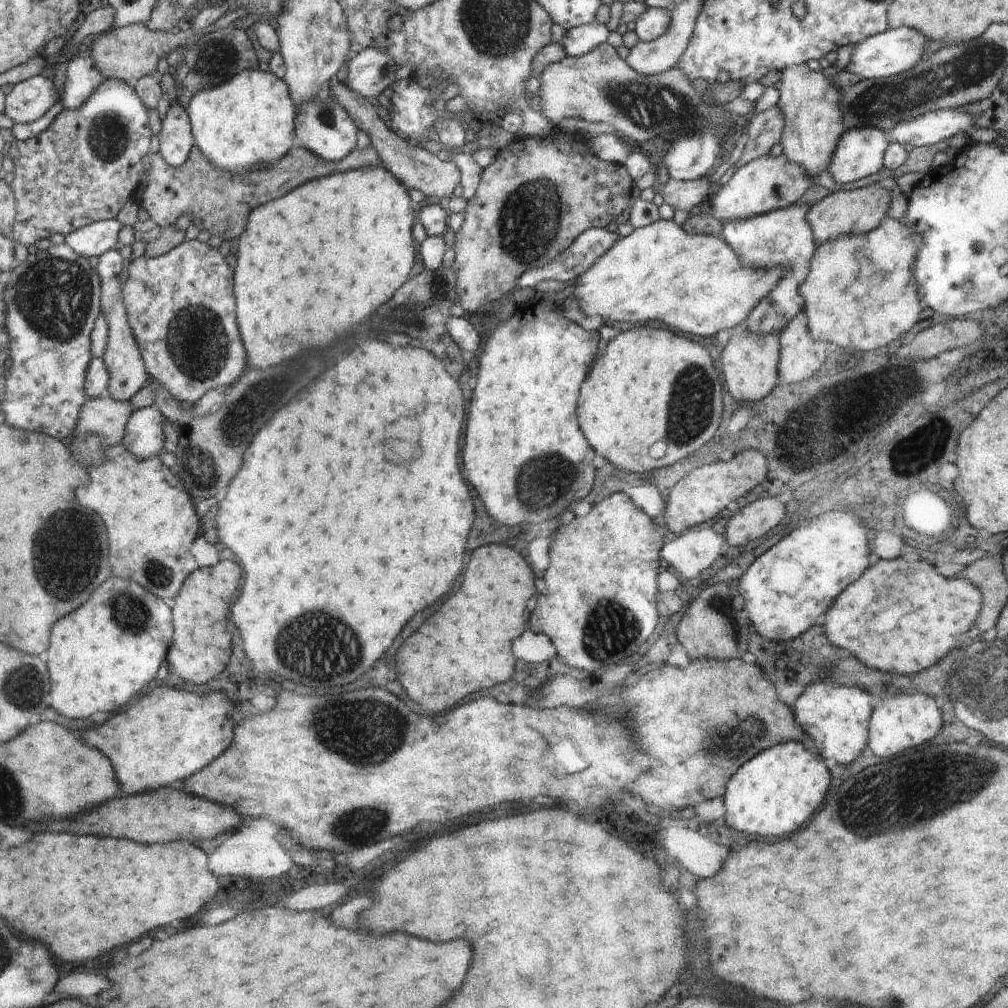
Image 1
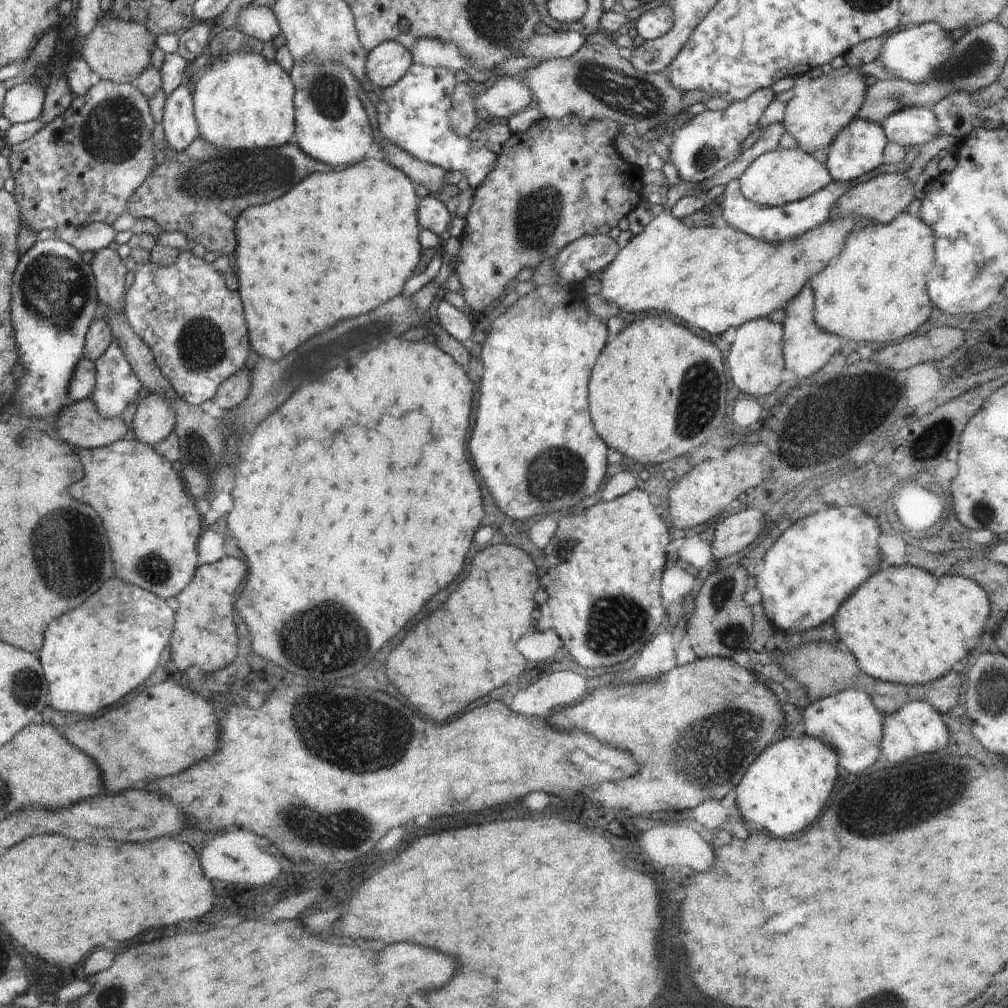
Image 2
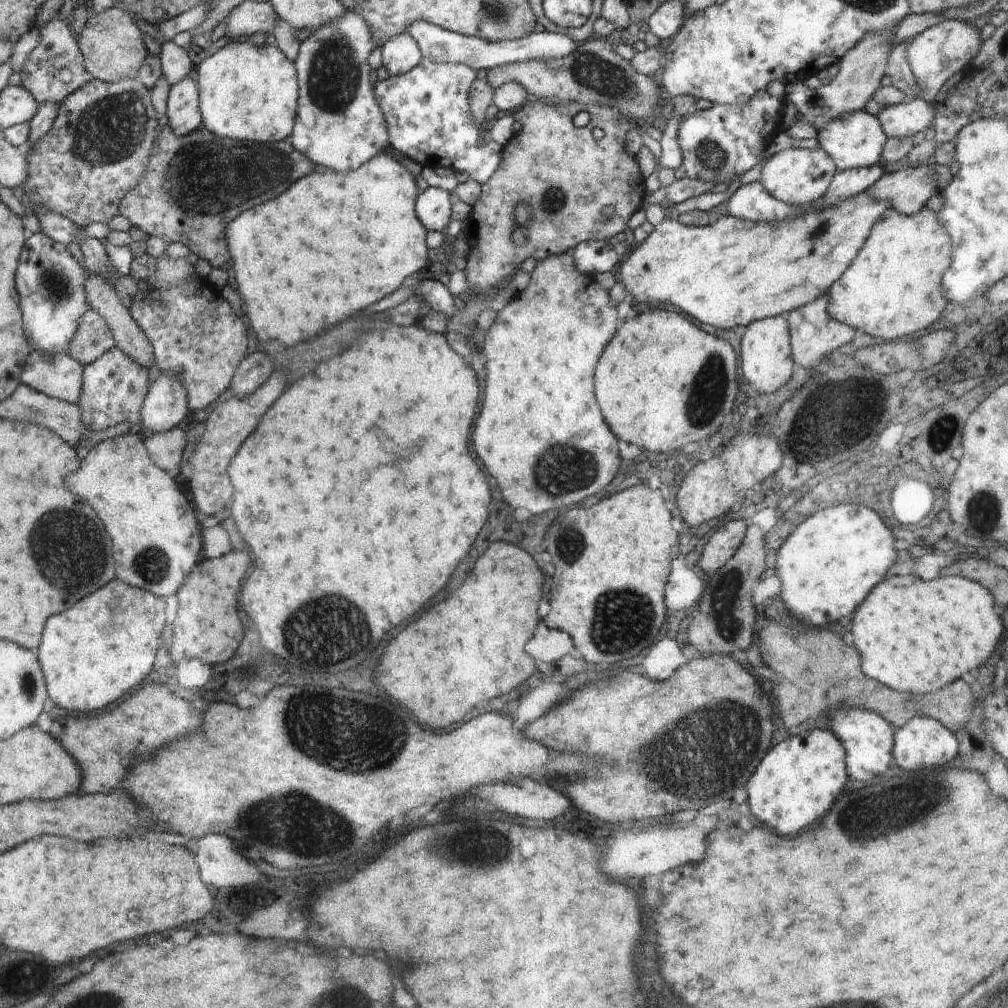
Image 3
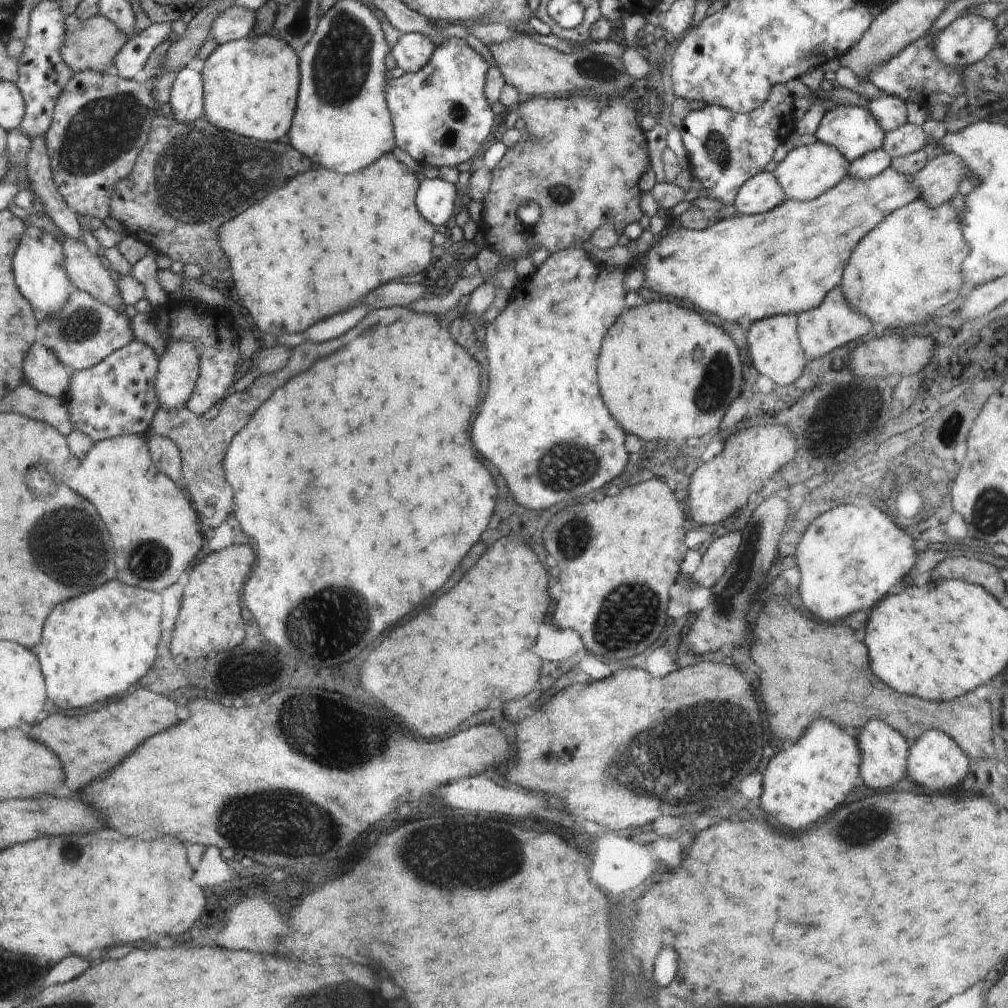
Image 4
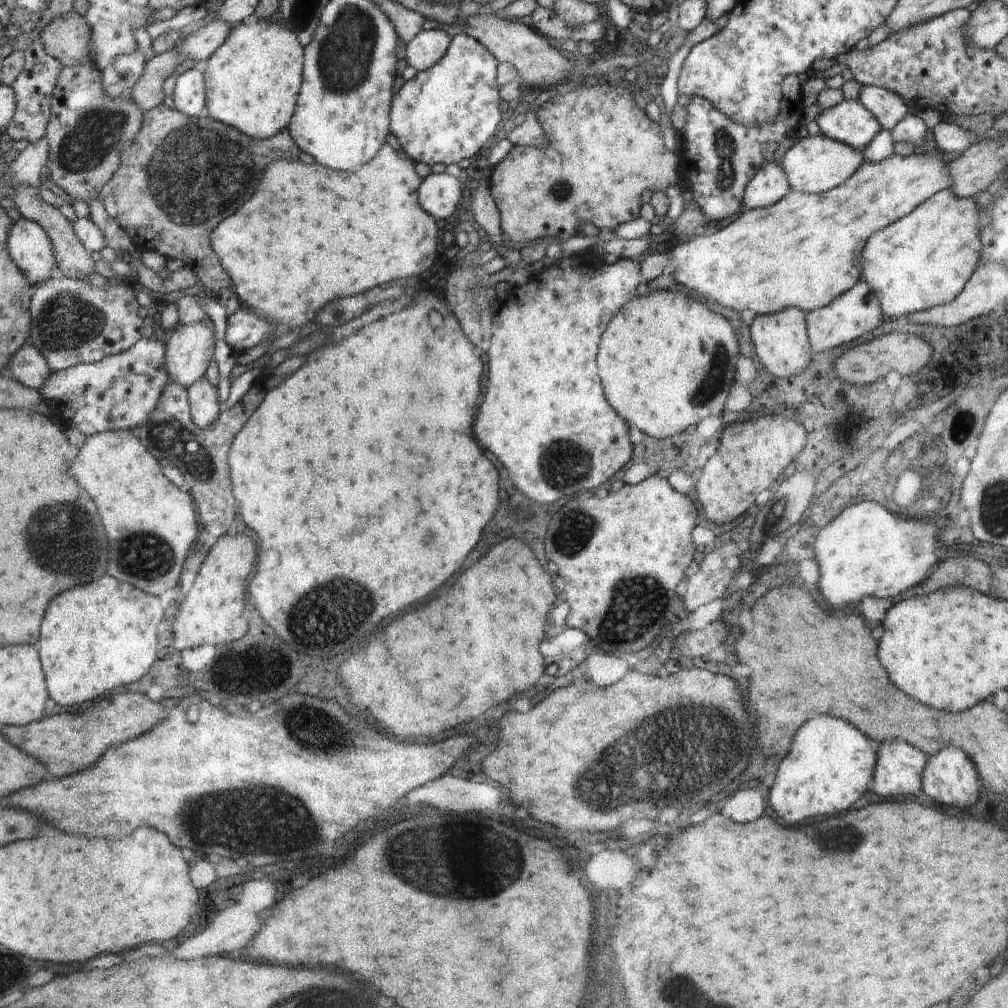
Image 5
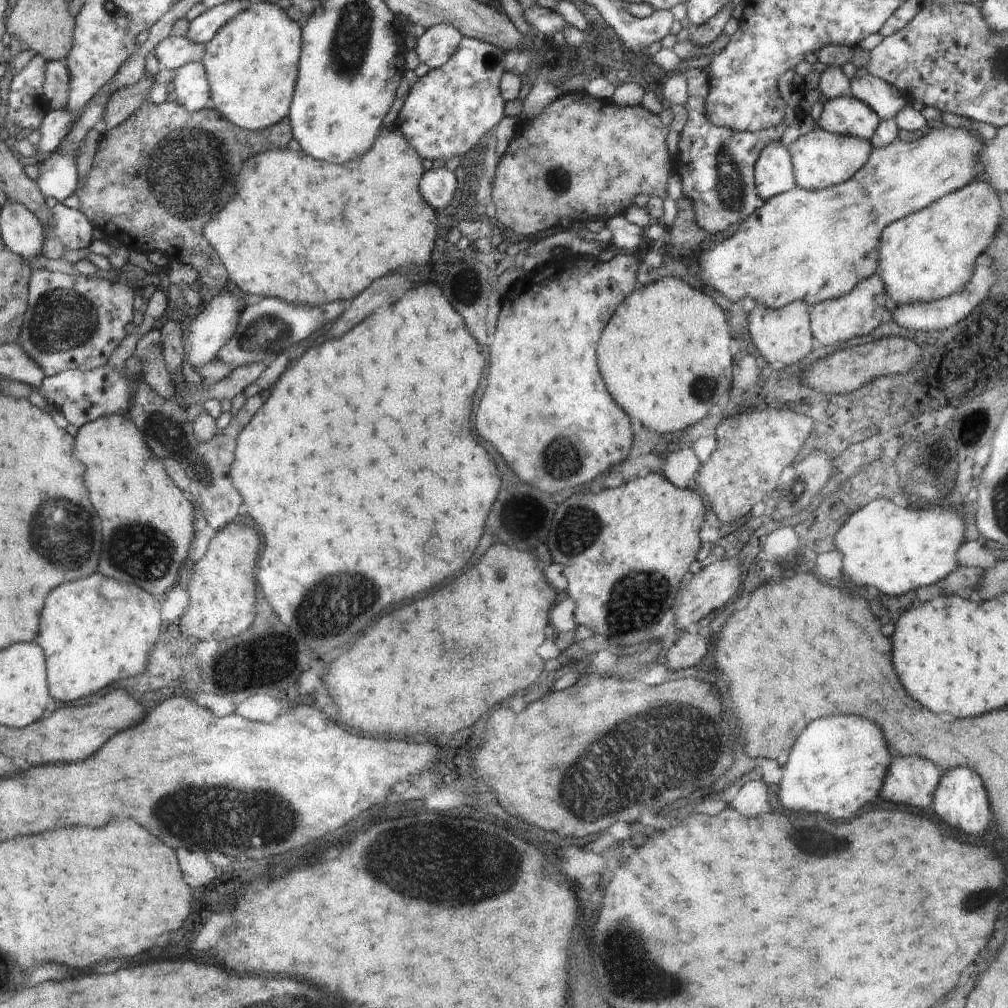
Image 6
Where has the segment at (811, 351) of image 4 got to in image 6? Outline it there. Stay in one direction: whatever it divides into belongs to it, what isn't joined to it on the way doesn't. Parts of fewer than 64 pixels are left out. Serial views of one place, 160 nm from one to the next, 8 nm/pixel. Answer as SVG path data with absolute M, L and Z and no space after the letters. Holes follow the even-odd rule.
M877 273L869 276L860 281L849 293L811 306L809 325L814 342L819 346L828 346L856 336L858 338L866 336L889 318L890 307L883 280Z

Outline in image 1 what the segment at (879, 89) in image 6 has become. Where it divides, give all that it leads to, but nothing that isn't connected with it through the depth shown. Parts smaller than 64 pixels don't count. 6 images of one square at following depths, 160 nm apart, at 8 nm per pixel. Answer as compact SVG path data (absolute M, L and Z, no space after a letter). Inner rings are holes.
M949 108L948 110L928 111L910 120L899 122L889 134L891 136L890 140L896 141L902 146L903 144L912 144L912 147L923 147L935 145L964 130L972 131L971 117L969 114L963 113L958 109Z

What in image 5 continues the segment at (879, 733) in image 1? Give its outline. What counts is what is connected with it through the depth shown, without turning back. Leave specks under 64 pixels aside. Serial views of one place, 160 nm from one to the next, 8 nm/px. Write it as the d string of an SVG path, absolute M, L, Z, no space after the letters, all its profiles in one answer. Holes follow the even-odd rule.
M946 747L935 754L923 770L922 794L932 798L934 802L942 806L952 808L970 808L978 800L978 772L975 764L956 747Z

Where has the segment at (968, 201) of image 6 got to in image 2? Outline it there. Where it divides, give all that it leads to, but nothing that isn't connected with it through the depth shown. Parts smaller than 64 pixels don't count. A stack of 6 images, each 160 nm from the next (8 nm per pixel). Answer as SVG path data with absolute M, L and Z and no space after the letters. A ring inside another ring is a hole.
M900 213L888 224L861 220L848 235L846 244L836 260L828 263L810 282L815 296L813 317L825 331L847 340L860 342L894 342L918 330L928 320L934 307L926 294L926 274L935 261L935 234L921 218L912 213Z

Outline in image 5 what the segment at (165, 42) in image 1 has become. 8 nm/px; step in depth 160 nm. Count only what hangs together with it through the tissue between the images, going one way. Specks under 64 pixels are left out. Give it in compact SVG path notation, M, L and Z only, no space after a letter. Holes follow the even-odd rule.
M75 11L55 16L49 23L40 23L43 27L40 40L46 54L53 56L61 62L63 67L93 64L91 56L91 27L87 19Z

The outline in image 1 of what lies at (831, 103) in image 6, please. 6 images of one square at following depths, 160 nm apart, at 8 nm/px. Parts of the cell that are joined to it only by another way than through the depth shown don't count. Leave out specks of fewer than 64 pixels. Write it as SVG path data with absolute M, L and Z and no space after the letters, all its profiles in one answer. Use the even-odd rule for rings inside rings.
M854 127L845 130L844 134L838 139L828 169L835 183L838 185L852 184L852 182L862 180L870 174L876 174L884 167L883 156L892 141L890 139L890 134L878 127Z

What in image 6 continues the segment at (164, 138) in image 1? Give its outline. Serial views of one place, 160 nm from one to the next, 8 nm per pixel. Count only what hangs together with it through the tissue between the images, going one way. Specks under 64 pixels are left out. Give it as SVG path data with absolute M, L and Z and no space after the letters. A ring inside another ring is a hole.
M190 61L175 69L172 90L176 92L176 103L189 111L204 108L210 100L210 80L206 80L204 65L201 61Z

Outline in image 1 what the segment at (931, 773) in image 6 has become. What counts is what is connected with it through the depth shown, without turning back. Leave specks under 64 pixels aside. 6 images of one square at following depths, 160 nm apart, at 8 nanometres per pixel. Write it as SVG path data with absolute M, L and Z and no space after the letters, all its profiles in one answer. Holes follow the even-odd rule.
M832 679L812 683L806 692L795 702L793 712L795 721L801 726L806 736L814 740L815 752L824 760L834 758L838 764L850 764L858 756L868 754L869 722L873 711L875 698L862 687L845 687L836 684Z

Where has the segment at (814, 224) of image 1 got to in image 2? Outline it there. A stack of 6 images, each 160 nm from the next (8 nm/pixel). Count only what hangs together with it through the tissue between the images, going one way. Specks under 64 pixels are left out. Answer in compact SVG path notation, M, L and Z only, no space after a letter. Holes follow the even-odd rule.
M882 173L867 182L850 187L832 207L830 219L856 217L888 224L896 216L905 212L905 208L914 200L913 180L906 173Z

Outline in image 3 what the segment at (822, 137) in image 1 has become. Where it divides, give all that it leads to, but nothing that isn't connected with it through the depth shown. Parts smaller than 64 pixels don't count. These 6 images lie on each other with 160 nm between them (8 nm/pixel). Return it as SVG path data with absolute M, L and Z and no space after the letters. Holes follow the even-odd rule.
M890 26L888 29L868 33L861 38L839 60L838 73L830 84L818 89L810 89L801 81L786 83L784 94L796 107L798 120L807 122L819 133L819 130L823 129L833 118L841 114L864 110L866 103L873 98L873 94L881 86L880 80L884 76L888 56L893 49L891 39L895 28L896 26Z

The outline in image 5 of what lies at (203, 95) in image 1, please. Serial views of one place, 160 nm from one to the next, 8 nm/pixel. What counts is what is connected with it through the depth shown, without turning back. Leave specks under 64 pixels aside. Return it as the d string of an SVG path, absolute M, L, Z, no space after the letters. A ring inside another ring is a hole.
M278 18L236 25L202 66L207 76L208 116L218 122L226 122L227 126L236 126L236 130L250 138L266 139L280 133L295 114L296 96L299 96L300 82L303 82L304 54L299 38L292 30L286 30Z

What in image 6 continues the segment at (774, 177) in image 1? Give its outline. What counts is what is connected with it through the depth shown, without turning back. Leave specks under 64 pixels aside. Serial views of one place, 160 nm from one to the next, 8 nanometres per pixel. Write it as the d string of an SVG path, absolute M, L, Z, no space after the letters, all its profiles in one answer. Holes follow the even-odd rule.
M816 126L812 132L800 135L787 149L793 162L795 186L818 190L848 180L865 165L874 148L866 139L834 134Z

